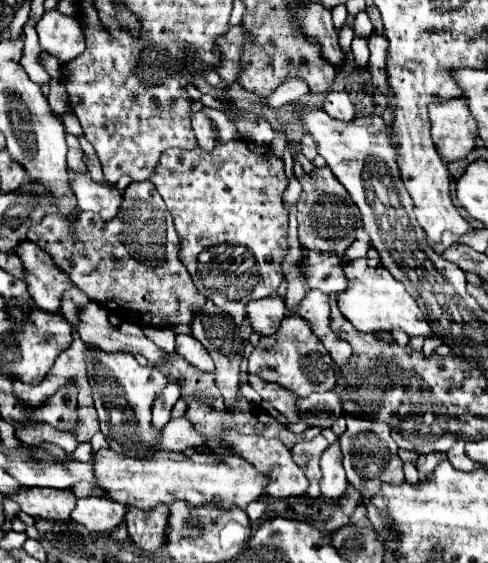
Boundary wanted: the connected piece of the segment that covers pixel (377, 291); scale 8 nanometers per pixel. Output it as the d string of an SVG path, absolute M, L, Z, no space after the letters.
M361 258L345 264L345 276L353 282L345 292L339 294L339 310L343 316L361 332L375 332L375 330L401 330L409 338L431 336L431 328L417 306L417 302L409 296L405 286L393 278L393 274L379 264L375 258Z

